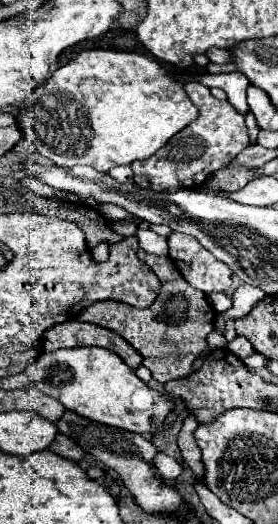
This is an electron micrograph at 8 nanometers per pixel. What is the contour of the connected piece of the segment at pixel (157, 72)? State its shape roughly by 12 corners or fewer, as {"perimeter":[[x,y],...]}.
{"perimeter":[[82,50],[17,112],[59,166],[149,158],[193,118],[147,53]]}

